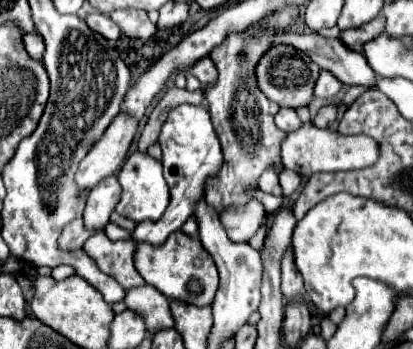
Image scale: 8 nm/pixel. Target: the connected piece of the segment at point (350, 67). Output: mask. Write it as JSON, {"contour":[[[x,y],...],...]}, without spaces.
{"contour":[[[284,32],[274,36],[274,44],[292,44],[294,48],[308,52],[320,68],[332,72],[342,84],[376,88],[376,74],[370,70],[366,58],[362,58],[360,52],[346,50],[336,38]]]}

